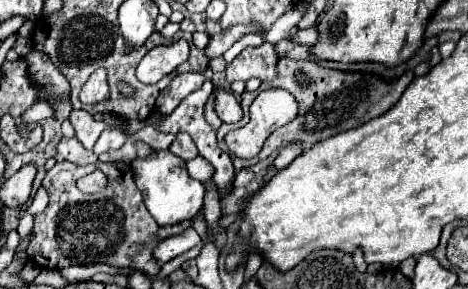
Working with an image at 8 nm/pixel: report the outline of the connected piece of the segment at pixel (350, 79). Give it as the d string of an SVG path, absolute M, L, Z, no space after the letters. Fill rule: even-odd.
M282 57L282 59L278 61L278 65L276 65L274 83L262 83L256 91L244 92L244 95L242 95L243 117L238 123L223 124L222 127L220 127L216 133L218 145L232 157L234 171L238 173L240 169L250 167L250 165L266 159L274 149L280 149L280 147L284 147L284 145L288 145L288 143L302 143L304 147L308 147L308 145L314 145L314 143L318 143L318 141L328 139L330 135L336 135L336 133L342 133L342 131L348 131L348 129L352 129L352 127L362 125L362 123L364 123L364 115L366 115L366 121L370 121L370 119L374 119L374 117L380 117L382 113L386 113L386 111L400 99L400 95L404 93L404 89L410 85L412 79L414 79L414 73L408 71L408 73L402 75L400 79L396 79L396 81L392 81L392 83L386 83L386 81L382 81L382 79L378 79L378 77L372 77L372 75L342 73L342 71L324 69L324 67L320 67L318 61L292 61L292 59L284 59L284 57ZM296 73L302 73L302 75L308 79L308 85L306 85L306 87L296 79ZM276 85L282 87L282 89L286 89L286 91L290 91L290 93L296 97L296 101L298 101L298 105L300 105L298 117L296 117L294 121L290 121L288 125L284 125L282 129L274 131L274 133L266 139L260 155L256 155L256 157L252 157L252 159L240 159L240 157L232 155L232 153L228 151L226 143L224 143L223 146L223 138L225 138L228 131L238 129L247 124L247 120L249 120L249 107L254 97L256 97L260 91L264 91L264 89L268 89L268 87L276 87Z

